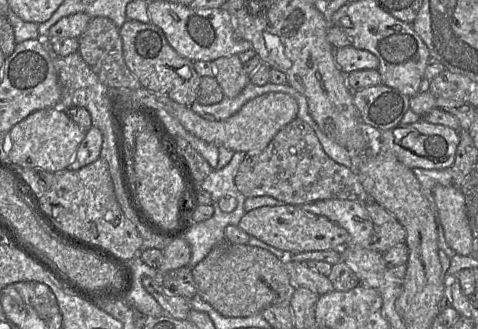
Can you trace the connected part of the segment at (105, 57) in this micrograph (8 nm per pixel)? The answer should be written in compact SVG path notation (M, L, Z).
M109 18L91 19L78 38L78 53L109 90L137 90L142 87L138 78L125 63L120 29Z

